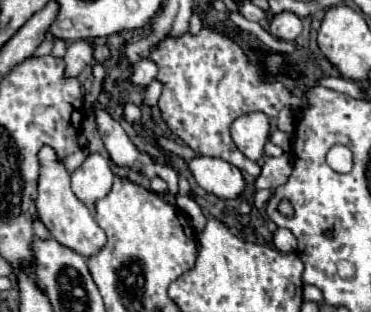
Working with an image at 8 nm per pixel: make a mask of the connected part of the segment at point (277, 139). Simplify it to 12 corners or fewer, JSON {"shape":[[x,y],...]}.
{"shape":[[280,130],[270,134],[270,142],[286,154],[292,152],[292,136]]}

